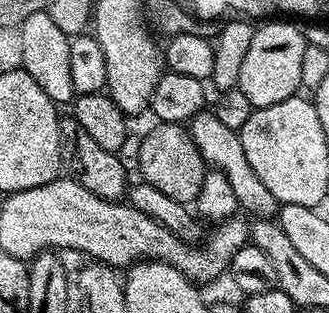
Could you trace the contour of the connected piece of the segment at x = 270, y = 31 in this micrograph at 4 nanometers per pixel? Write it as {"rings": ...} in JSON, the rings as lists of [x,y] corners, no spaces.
{"rings":[[[270,19],[259,24],[254,30],[248,56],[240,66],[237,89],[248,95],[248,103],[252,103],[255,109],[272,107],[272,103],[280,103],[293,97],[302,89],[300,70],[304,67],[307,44],[302,29],[293,23],[295,22],[290,19]]]}

